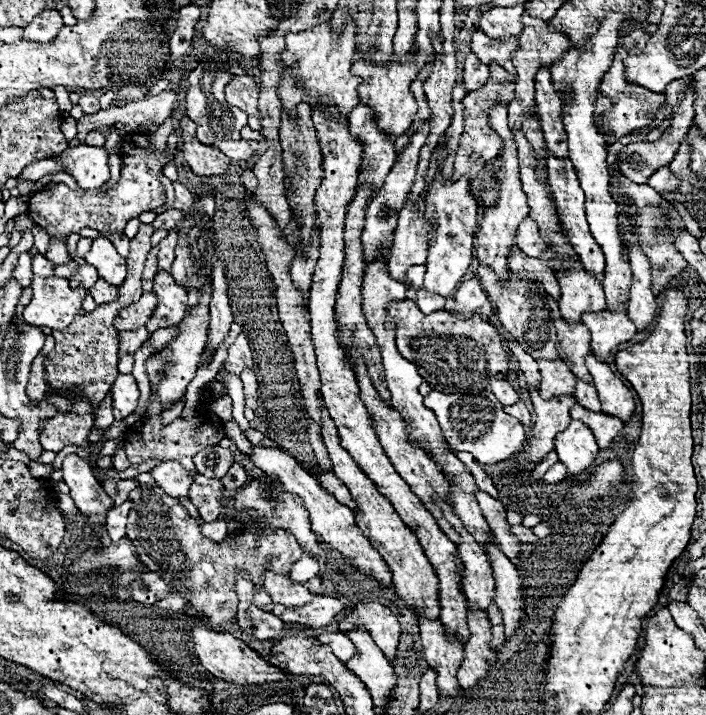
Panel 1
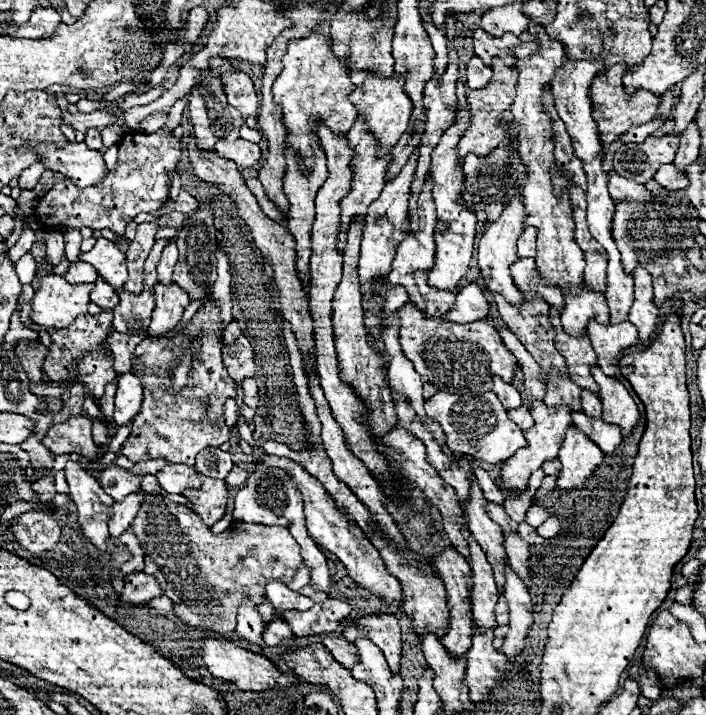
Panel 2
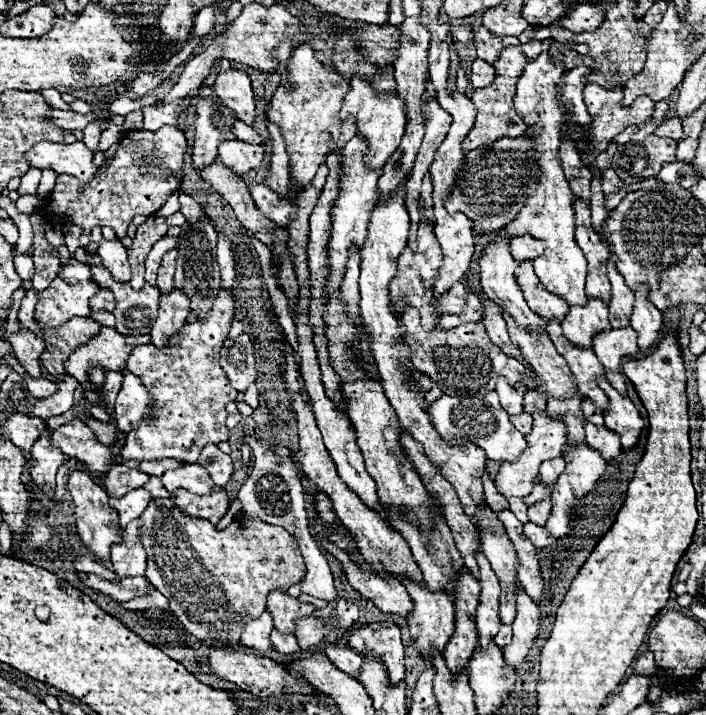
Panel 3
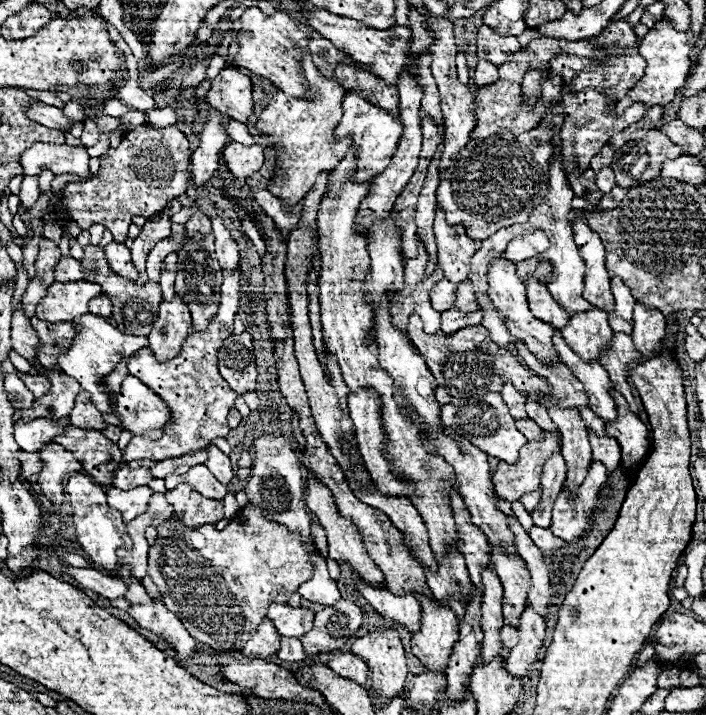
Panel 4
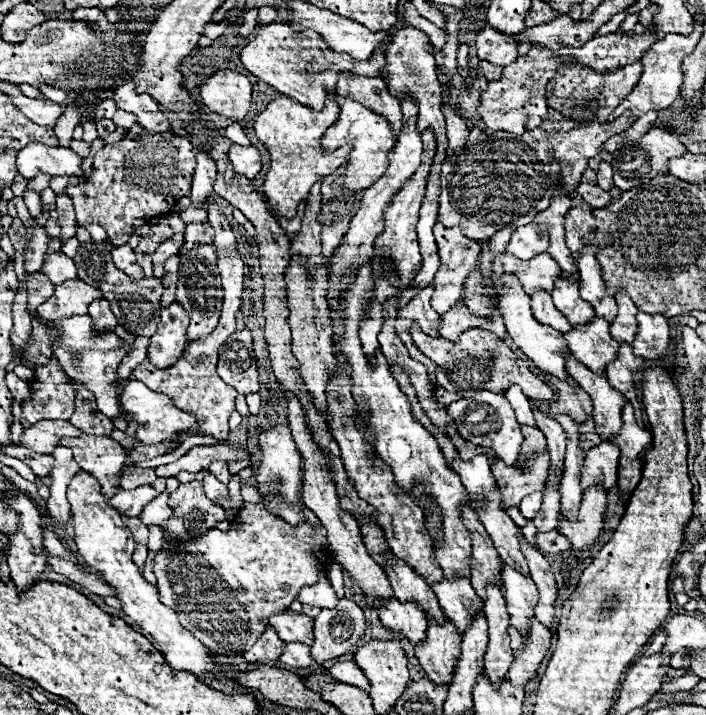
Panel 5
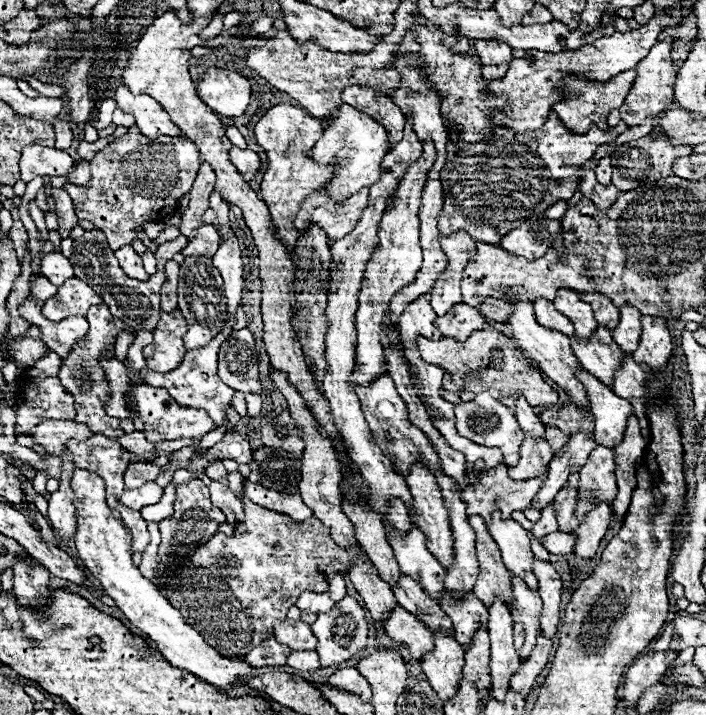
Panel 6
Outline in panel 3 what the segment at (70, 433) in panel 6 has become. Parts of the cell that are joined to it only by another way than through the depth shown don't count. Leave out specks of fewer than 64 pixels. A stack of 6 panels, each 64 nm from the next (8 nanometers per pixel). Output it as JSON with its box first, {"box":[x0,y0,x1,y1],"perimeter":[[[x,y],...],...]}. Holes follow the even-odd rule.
{"box":[4,412,48,450],"perimeter":[[[16,412],[6,424],[4,424],[4,434],[16,444],[18,448],[26,450],[32,448],[36,438],[40,438],[44,432],[48,432],[48,426],[42,418],[30,418],[26,414]]]}

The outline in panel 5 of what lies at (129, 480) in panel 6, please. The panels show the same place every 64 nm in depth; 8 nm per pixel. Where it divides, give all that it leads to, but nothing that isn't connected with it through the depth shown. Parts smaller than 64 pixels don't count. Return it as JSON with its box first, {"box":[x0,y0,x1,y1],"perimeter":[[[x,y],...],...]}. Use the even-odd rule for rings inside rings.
{"box":[120,466,156,490],"perimeter":[[[128,466],[122,476],[120,476],[120,488],[122,490],[132,490],[144,484],[152,484],[156,480],[154,468],[138,468],[138,466]]]}

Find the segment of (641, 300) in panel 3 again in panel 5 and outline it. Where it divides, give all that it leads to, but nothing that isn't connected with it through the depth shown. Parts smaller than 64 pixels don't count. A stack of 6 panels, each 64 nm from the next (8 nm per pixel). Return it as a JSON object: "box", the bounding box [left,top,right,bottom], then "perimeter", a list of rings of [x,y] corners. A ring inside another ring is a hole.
{"box":[634,312,668,360],"perimeter":[[[638,312],[638,334],[634,340],[636,356],[644,360],[660,360],[668,352],[668,320],[660,314]]]}

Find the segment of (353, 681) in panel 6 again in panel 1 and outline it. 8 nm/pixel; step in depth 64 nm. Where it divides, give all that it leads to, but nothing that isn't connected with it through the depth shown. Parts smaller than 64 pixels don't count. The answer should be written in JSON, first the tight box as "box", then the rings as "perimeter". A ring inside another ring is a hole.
{"box":[318,632,356,662],"perimeter":[[[330,632],[330,634],[322,634],[322,636],[318,636],[318,640],[322,642],[322,644],[328,644],[330,648],[332,648],[332,652],[336,654],[336,658],[340,660],[340,662],[348,662],[354,654],[356,654],[356,648],[354,648],[354,644],[348,640],[348,636],[346,634],[342,634],[342,632]]]}

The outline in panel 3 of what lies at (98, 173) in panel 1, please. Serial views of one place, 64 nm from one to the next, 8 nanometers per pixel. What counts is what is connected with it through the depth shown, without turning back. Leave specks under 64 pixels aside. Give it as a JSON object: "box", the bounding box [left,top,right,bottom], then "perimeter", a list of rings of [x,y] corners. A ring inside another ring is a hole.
{"box":[26,142,98,182],"perimeter":[[[40,142],[34,144],[26,156],[30,168],[38,170],[54,170],[56,174],[70,174],[84,182],[88,182],[98,168],[94,168],[92,158],[94,154],[82,144],[56,144],[56,142]]]}

